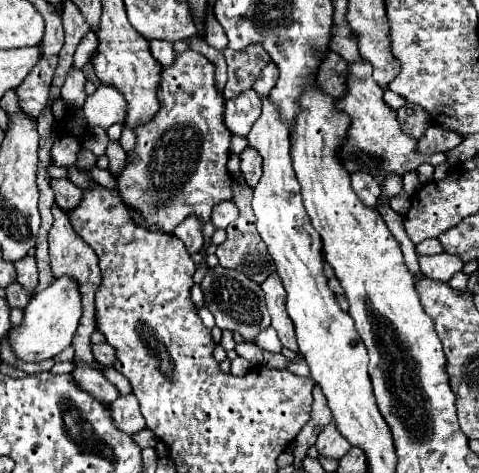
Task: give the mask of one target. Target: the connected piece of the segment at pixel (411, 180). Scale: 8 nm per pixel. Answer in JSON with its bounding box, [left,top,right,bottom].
[402,171,420,195]

